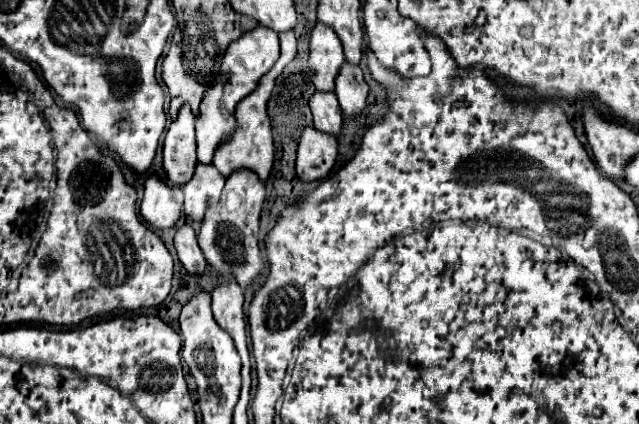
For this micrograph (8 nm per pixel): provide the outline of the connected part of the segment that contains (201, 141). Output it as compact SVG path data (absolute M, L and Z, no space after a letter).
M258 24L252 32L246 32L240 36L240 40L234 40L228 46L228 52L222 58L220 76L214 80L212 88L204 94L204 100L200 104L200 114L196 116L196 142L198 142L198 160L204 164L212 162L214 150L222 142L222 138L230 136L236 128L234 120L234 108L236 104L256 90L260 78L274 66L274 62L280 56L280 42L278 34L272 32L272 28L264 28Z

